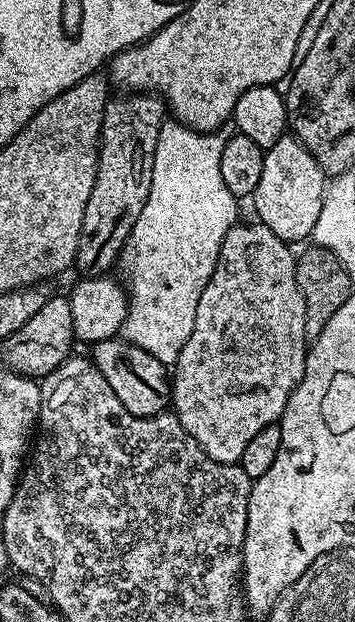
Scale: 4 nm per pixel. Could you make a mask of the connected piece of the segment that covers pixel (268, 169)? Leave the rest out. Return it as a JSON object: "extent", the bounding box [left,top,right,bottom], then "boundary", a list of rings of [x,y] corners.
{"extent":[250,135,326,243],"boundary":[[[295,135],[281,137],[272,147],[264,150],[262,175],[250,198],[250,204],[256,208],[255,220],[274,231],[278,239],[289,243],[307,242],[322,211],[325,184],[326,175],[303,143]]]}

